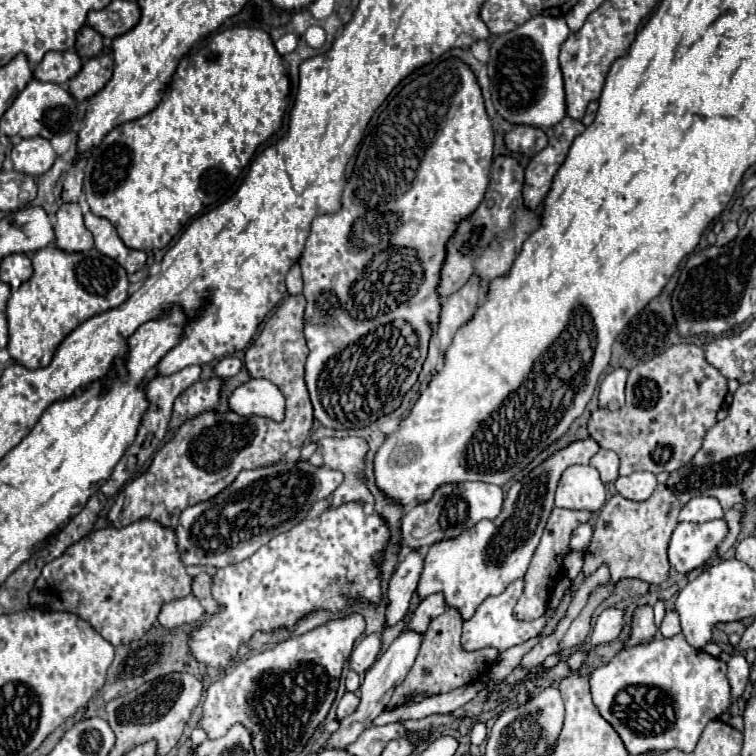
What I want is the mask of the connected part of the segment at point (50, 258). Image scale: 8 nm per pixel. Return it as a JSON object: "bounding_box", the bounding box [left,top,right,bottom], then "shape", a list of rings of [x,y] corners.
{"bounding_box":[7,247,129,369],"shape":[[[45,247],[33,255],[33,279],[25,281],[7,303],[9,321],[9,355],[27,369],[47,367],[63,343],[63,339],[87,319],[119,307],[129,297],[129,281],[125,269],[89,249],[83,253],[65,253],[55,247]]]}

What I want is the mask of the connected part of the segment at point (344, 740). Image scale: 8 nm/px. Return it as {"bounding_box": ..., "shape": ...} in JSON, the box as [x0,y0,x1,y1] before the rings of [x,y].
{"bounding_box":[321,631,423,751],"shape":[[[405,631],[405,633],[401,633],[401,635],[391,643],[391,647],[389,647],[389,649],[377,659],[377,663],[367,671],[365,681],[363,681],[363,685],[361,685],[361,689],[359,689],[359,691],[361,691],[361,693],[359,693],[359,699],[361,699],[361,701],[359,701],[357,709],[355,709],[351,715],[347,715],[345,719],[339,721],[339,729],[337,729],[335,733],[331,733],[331,737],[327,739],[327,743],[325,743],[321,749],[339,749],[339,751],[345,751],[347,745],[355,743],[357,737],[359,737],[365,729],[369,729],[369,727],[373,725],[373,719],[379,717],[379,715],[385,711],[385,707],[387,707],[387,703],[389,703],[395,687],[403,683],[405,675],[407,675],[409,669],[413,667],[415,657],[417,657],[417,653],[419,653],[421,639],[423,639],[423,637],[421,637],[419,633]]]}

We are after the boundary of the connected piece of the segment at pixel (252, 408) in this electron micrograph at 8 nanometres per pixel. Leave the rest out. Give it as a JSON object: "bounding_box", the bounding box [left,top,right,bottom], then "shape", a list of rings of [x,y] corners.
{"bounding_box":[229,379,285,421],"shape":[[[251,379],[229,395],[229,409],[239,415],[265,415],[273,421],[281,421],[285,399],[271,381]]]}

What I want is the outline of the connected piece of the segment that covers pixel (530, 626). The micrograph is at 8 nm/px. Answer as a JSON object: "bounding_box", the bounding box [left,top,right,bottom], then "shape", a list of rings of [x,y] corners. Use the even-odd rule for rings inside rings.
{"bounding_box":[461,579,553,653],"shape":[[[517,579],[517,581],[513,581],[501,595],[489,597],[489,599],[485,599],[485,603],[481,603],[481,607],[477,609],[477,613],[473,615],[473,619],[469,619],[469,621],[463,623],[461,645],[463,645],[465,651],[479,651],[479,649],[485,649],[485,647],[493,647],[493,649],[497,649],[497,651],[501,653],[501,651],[507,651],[507,649],[511,649],[511,647],[515,647],[515,645],[525,643],[525,641],[531,639],[531,637],[541,635],[541,631],[543,631],[545,623],[549,621],[553,609],[549,607],[547,613],[541,617],[541,621],[531,621],[531,623],[527,623],[527,621],[517,621],[517,619],[513,617],[513,607],[515,607],[517,599],[521,597],[523,587],[525,587],[525,581],[523,581],[523,579]]]}

